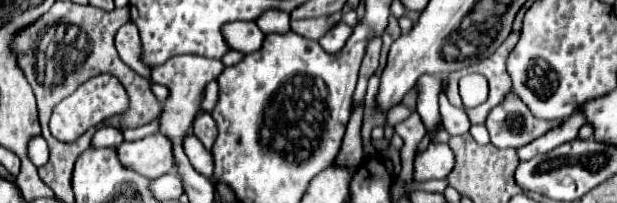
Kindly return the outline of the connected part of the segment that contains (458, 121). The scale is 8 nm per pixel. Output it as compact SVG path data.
M444 92L440 94L440 114L442 114L442 122L450 136L460 136L468 132L470 120L466 118L465 105L462 108L452 106Z

